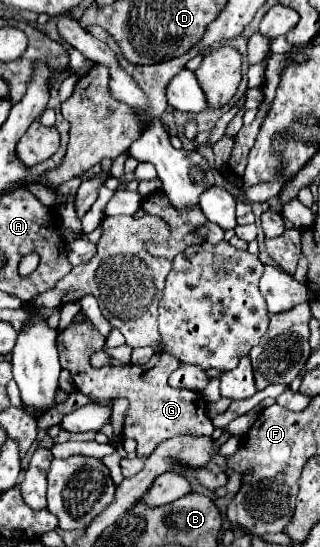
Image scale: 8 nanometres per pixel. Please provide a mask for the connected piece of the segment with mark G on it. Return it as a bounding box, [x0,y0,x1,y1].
[57,322,213,458]

